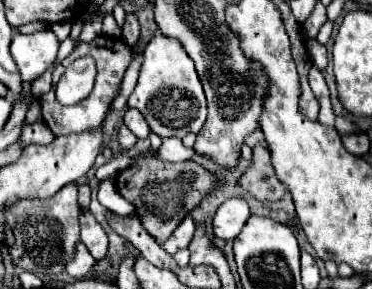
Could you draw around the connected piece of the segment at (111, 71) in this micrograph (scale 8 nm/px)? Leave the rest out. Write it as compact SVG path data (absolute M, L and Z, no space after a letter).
M99 35L97 39L93 39L93 41L89 41L89 43L79 43L79 45L73 49L73 53L71 53L65 61L61 61L61 63L57 65L57 71L53 73L53 83L59 79L61 71L65 69L67 63L71 63L71 59L77 59L77 57L83 57L83 55L91 55L91 57L97 61L97 79L95 79L95 87L93 87L91 95L89 95L87 99L83 99L81 103L70 107L61 105L61 103L55 99L55 91L53 91L53 89L41 97L43 119L45 119L45 123L49 125L49 129L53 131L55 137L99 129L99 125L103 123L105 115L109 113L111 101L113 101L113 99L117 97L117 93L119 93L123 75L125 75L125 71L127 71L127 67L129 67L129 63L131 63L131 47L127 47L127 43L117 41L117 39L111 39L111 37L107 37L107 35Z

